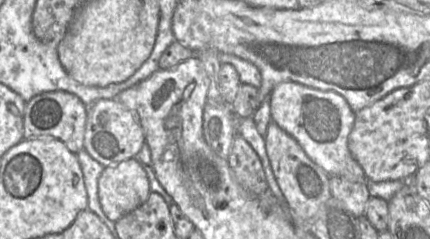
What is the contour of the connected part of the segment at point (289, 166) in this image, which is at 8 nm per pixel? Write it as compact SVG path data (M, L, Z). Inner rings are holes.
M270 121L264 135L265 148L277 184L284 196L285 203L292 214L302 220L312 219L332 197L329 175L315 164L303 151L298 142Z

